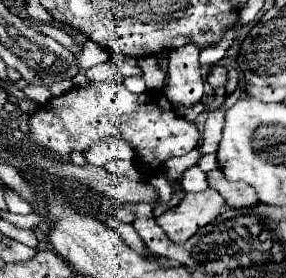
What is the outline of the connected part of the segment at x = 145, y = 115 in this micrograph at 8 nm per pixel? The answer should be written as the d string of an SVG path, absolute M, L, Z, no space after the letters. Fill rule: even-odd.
M89 83L85 87L73 87L71 91L49 99L31 115L31 139L57 159L67 159L71 151L83 153L101 137L121 133L137 153L139 170L149 168L147 161L156 161L160 167L169 157L185 155L187 149L195 149L199 145L199 129L173 107L165 109L159 105L171 105L163 91L133 95L127 91L125 83Z

